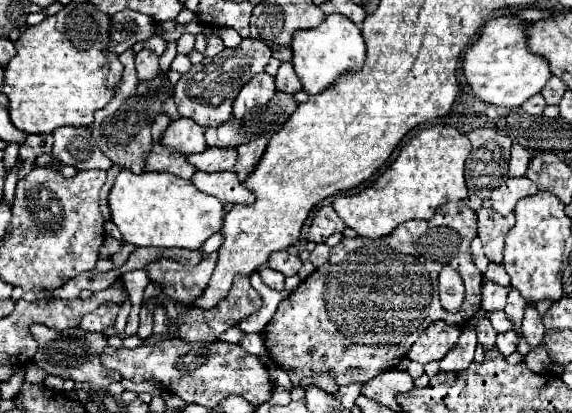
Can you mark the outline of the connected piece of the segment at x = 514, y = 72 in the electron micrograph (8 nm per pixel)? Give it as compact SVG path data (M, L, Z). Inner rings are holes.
M499 16L485 24L479 40L463 58L463 72L477 98L497 106L521 106L547 84L551 78L549 62L543 56L529 52L527 30L529 22L517 16Z

